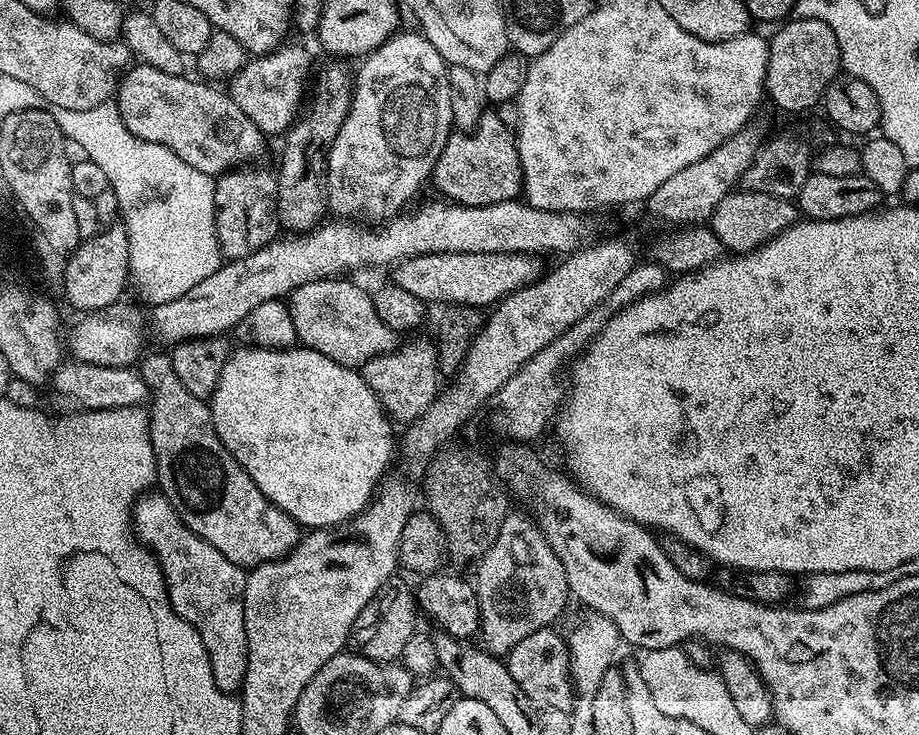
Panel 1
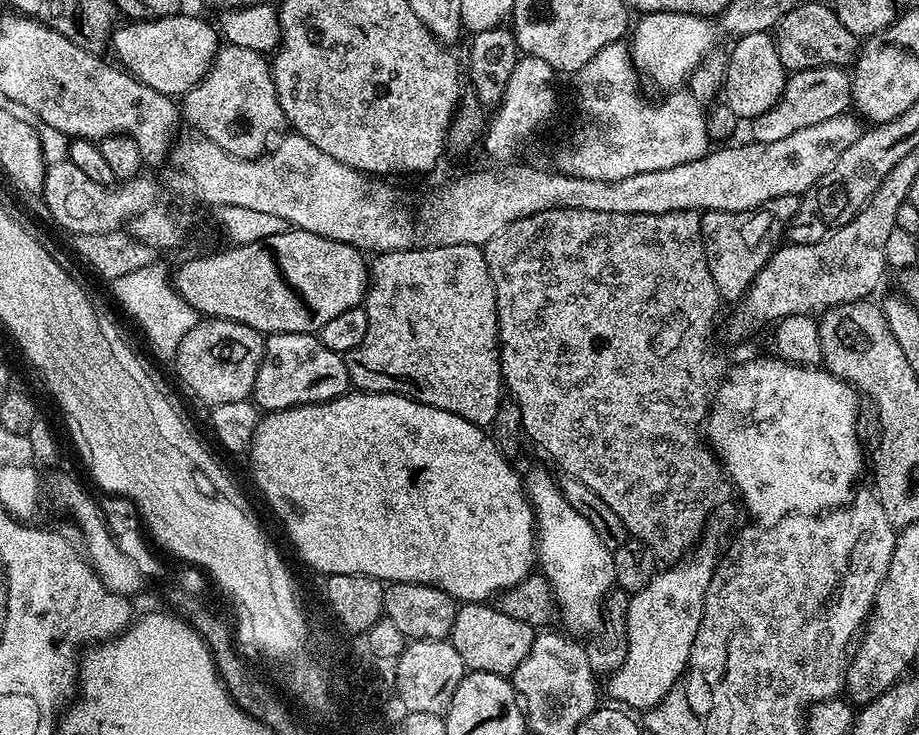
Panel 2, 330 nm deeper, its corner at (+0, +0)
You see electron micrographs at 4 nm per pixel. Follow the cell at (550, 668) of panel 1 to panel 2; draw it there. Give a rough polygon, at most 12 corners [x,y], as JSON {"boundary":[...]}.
{"boundary":[[485,602],[457,607],[465,669],[511,677],[537,633]]}

